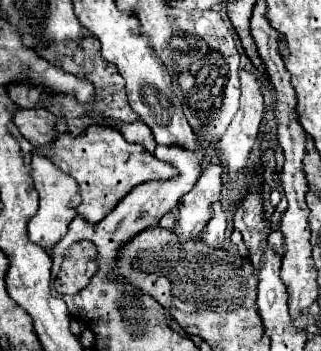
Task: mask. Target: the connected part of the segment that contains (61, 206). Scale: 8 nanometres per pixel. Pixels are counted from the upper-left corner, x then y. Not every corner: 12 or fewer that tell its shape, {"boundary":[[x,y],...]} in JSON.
{"boundary":[[32,157],[40,207],[32,243],[50,251],[80,203],[78,185],[50,159]]}

